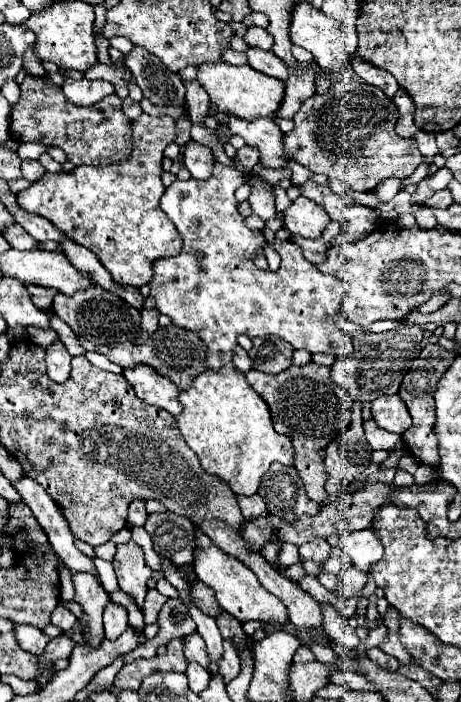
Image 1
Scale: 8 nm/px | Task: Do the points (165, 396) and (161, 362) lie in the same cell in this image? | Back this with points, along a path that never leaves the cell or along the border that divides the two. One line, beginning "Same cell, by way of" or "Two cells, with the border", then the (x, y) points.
Two cells, with the border (123, 369), (148, 365), (155, 369), (157, 373), (170, 379), (180, 389), (180, 392)

